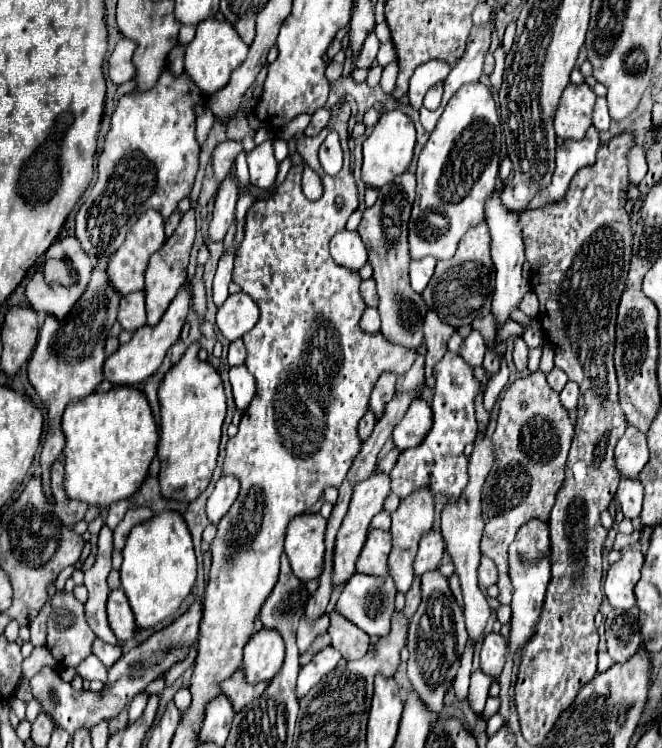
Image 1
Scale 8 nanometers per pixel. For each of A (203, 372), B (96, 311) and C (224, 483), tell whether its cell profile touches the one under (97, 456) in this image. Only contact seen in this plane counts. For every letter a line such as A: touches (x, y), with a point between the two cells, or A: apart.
A: touches (158, 440)
B: touches (62, 417)
C: apart

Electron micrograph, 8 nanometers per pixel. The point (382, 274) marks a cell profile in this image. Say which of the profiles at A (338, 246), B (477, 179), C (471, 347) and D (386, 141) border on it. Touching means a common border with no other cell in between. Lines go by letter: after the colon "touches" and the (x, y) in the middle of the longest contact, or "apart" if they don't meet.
A: touches (365, 244)
B: touches (410, 215)
C: apart
D: touches (393, 179)

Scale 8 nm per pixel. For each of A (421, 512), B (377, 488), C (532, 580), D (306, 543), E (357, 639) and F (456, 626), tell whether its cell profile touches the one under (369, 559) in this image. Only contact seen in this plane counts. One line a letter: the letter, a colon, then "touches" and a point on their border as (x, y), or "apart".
A: touches (389, 552)
B: touches (361, 550)
C: apart
D: apart
E: apart
F: apart

